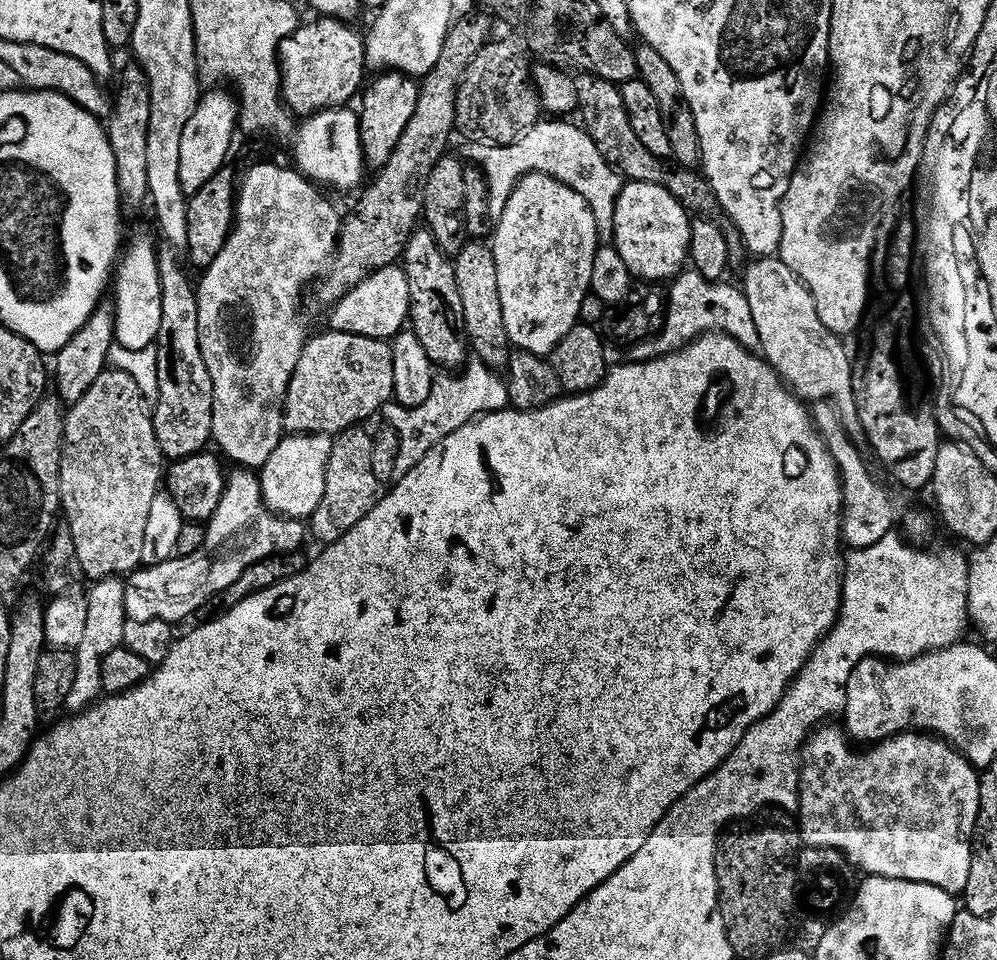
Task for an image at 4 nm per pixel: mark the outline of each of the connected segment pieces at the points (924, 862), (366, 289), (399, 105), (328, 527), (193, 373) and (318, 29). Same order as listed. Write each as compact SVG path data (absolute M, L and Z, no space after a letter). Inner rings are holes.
M834 724L815 729L808 742L804 744L801 752L799 806L796 809L801 841L807 847L822 847L840 851L851 865L853 863L862 868L867 875L917 881L920 884L938 886L939 889L946 890L947 893L955 896L963 895L970 880L972 842L976 835L976 822L981 806L981 775L975 765L969 763L967 757L961 755L947 741L915 730L900 733L872 747L860 750L864 752L858 752L851 746L854 747L848 734L841 727L834 727Z
M393 266L383 268L366 282L362 282L350 294L346 294L331 309L331 331L345 332L346 334L362 334L366 338L391 341L405 331L409 323L410 310L410 282L406 278L403 267Z
M387 71L375 78L377 79L372 84L370 82L361 95L362 108L359 108L358 115L360 117L359 136L363 146L365 165L369 169L379 170L389 161L406 128L406 123L413 118L420 90L413 77L400 72Z
M363 427L347 428L333 439L332 453L326 470L326 492L318 510L310 517L310 536L327 546L338 542L370 514L381 495L376 481L376 460L372 457L372 440ZM377 495L377 496L376 496ZM312 524L312 528L311 528Z
M161 251L158 256L160 272L160 325L154 345L154 363L158 374L158 398L151 409L154 434L162 454L169 460L181 460L205 451L212 440L212 407L214 386L210 370L202 358L198 338L198 302L196 288L176 261L177 253Z
M316 18L310 24L303 23L290 38L279 44L277 57L281 69L282 100L291 113L307 118L313 112L338 108L352 102L348 100L357 99L366 76L365 37L359 36L352 27L343 20ZM312 60L320 62L320 72L311 68Z

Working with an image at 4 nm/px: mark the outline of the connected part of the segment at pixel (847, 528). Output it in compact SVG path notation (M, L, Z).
M816 402L811 405L810 419L816 425L816 429L820 432L820 436L824 439L825 446L830 450L830 454L836 463L836 469L840 472L840 481L842 482L842 490L844 491L844 517L842 518L842 540L849 549L869 548L874 546L874 542L882 542L882 538L893 535L895 526L898 524L898 516L896 520L896 504L892 501L892 496L876 481L874 473L868 469L868 464L864 461L864 456L860 453L857 441L846 430L846 426L842 422L842 418L838 414L835 404L831 402Z

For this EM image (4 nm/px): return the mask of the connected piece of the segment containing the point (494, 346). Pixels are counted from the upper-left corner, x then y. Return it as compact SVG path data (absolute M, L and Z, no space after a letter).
M468 242L454 257L458 295L462 298L464 334L479 363L500 374L507 369L514 351L514 345L506 334L502 322L502 304L498 298L498 266L494 262L491 247L484 242Z

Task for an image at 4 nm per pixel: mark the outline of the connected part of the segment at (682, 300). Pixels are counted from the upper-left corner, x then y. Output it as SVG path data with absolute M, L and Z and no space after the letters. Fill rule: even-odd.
M685 270L671 281L670 287L667 289L668 311L664 317L664 325L658 335L652 336L648 340L643 340L637 344L631 345L627 349L627 363L643 364L645 360L657 360L660 356L668 356L672 352L679 352L681 348L697 340L700 336L706 336L710 332L721 332L724 336L733 336L743 348L750 353L756 354L760 352L760 339L758 338L758 326L754 326L754 314L750 314L750 302L744 297L743 291L739 287L736 288L729 282L713 282L702 278L702 274L698 274L694 270Z

